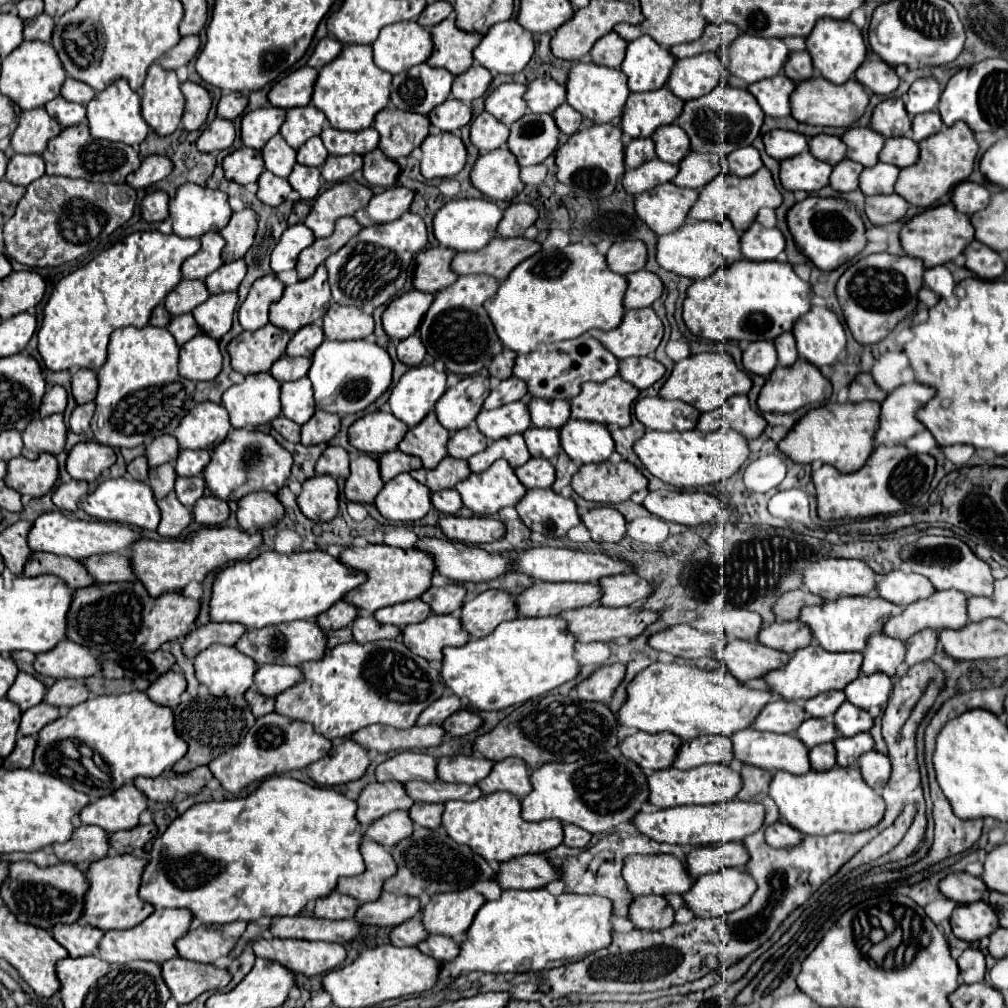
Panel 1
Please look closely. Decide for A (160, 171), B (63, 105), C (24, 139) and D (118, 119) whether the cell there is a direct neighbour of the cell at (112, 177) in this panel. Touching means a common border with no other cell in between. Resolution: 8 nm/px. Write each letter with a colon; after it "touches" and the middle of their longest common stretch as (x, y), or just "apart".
A: touches (134, 171)
B: touches (74, 125)
C: touches (51, 139)
D: touches (107, 139)

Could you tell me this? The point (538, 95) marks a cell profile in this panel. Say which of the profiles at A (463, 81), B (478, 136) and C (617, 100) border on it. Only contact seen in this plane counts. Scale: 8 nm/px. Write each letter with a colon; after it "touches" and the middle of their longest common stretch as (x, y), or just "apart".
A: apart
B: apart
C: touches (566, 92)

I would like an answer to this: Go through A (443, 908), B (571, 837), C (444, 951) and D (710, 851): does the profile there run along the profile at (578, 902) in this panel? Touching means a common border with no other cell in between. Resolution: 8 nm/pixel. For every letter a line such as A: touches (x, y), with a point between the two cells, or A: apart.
A: touches (471, 923)
B: apart
C: touches (454, 957)
D: apart

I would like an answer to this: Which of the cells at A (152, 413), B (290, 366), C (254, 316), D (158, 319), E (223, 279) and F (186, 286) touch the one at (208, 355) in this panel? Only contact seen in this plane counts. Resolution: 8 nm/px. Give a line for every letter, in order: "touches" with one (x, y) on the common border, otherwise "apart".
A: touches (178, 369)
B: apart
C: apart
D: apart
E: apart
F: apart

